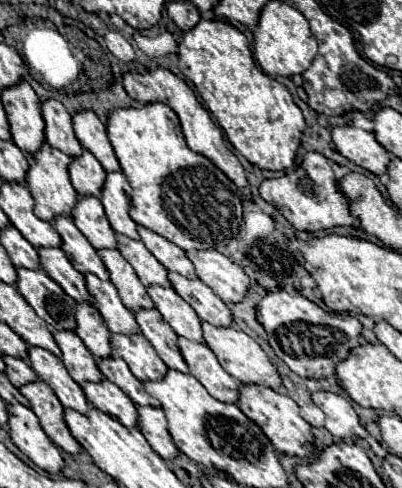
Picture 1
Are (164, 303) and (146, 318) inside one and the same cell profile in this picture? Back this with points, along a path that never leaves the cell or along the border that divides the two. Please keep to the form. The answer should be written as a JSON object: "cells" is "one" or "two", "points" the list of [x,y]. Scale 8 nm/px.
{"cells":"two","points":[[154,306],[178,336]]}

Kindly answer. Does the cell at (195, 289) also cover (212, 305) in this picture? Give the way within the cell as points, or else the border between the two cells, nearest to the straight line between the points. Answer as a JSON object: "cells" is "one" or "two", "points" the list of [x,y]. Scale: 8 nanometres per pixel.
{"cells":"one","points":[[202,298]]}

